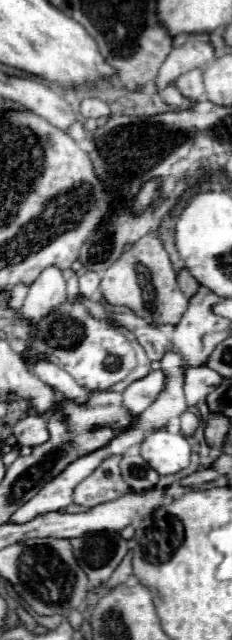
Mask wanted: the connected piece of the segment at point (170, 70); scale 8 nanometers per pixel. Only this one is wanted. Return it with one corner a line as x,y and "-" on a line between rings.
188,40
184,46
174,48
170,56
164,60
164,64
158,70
158,76
154,80
156,90
160,92
168,84
172,84
180,74
186,74
194,68
200,68
208,64
214,58
214,48
208,42

